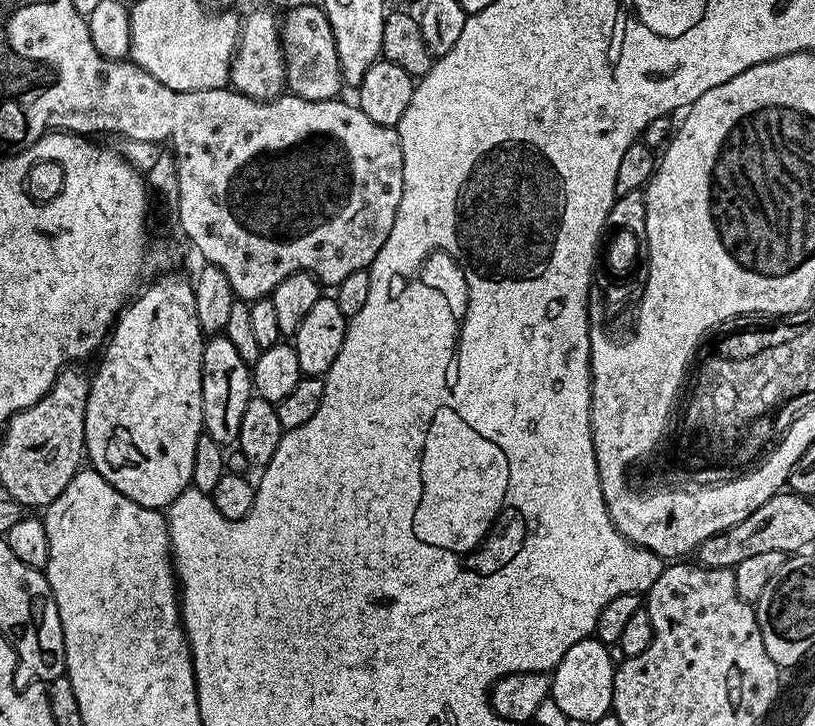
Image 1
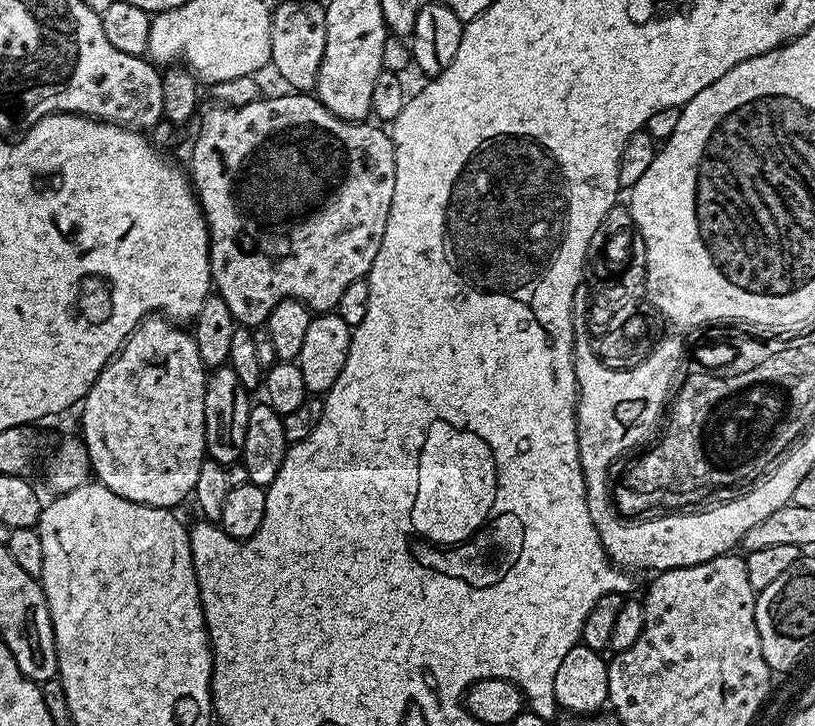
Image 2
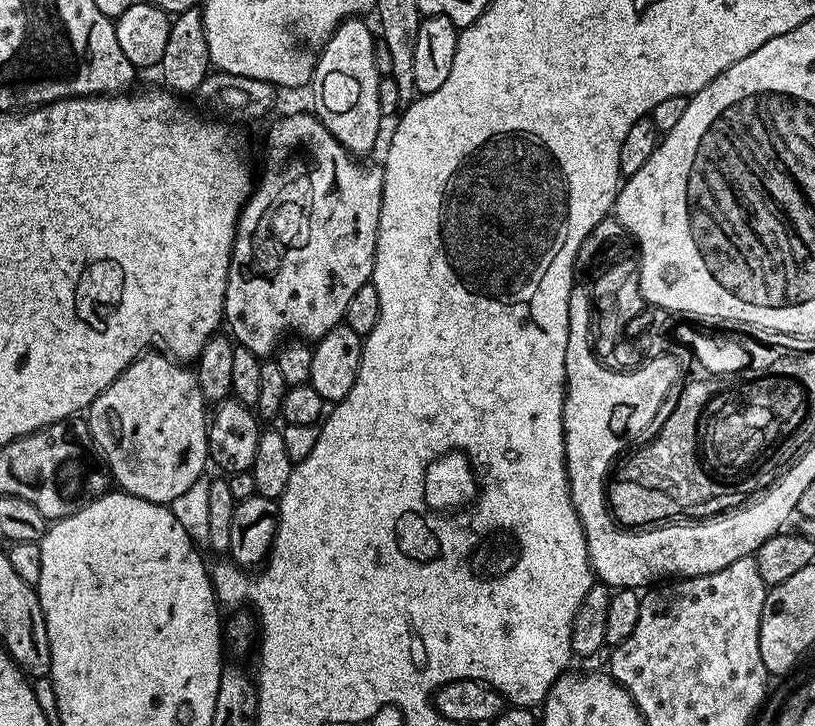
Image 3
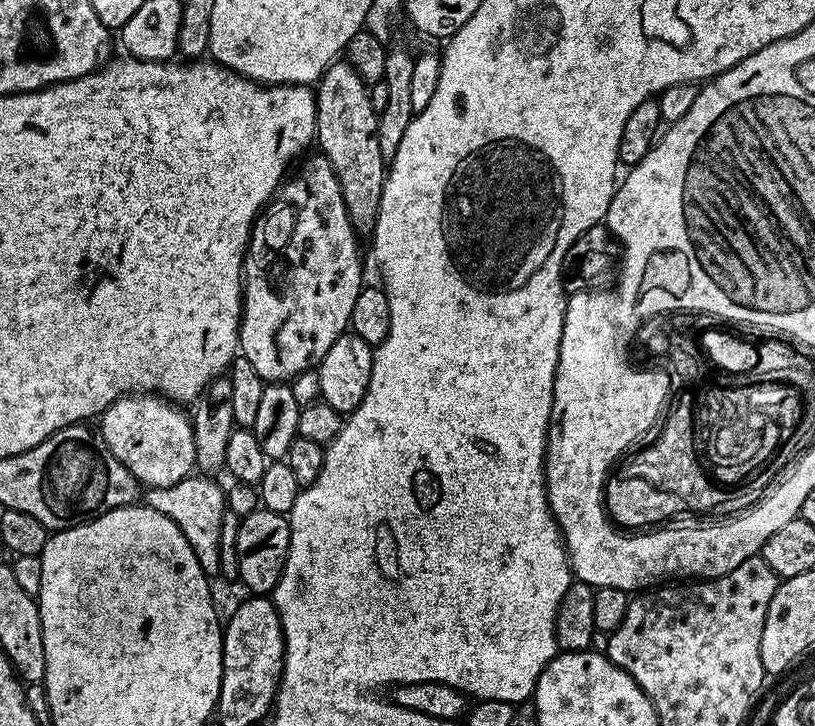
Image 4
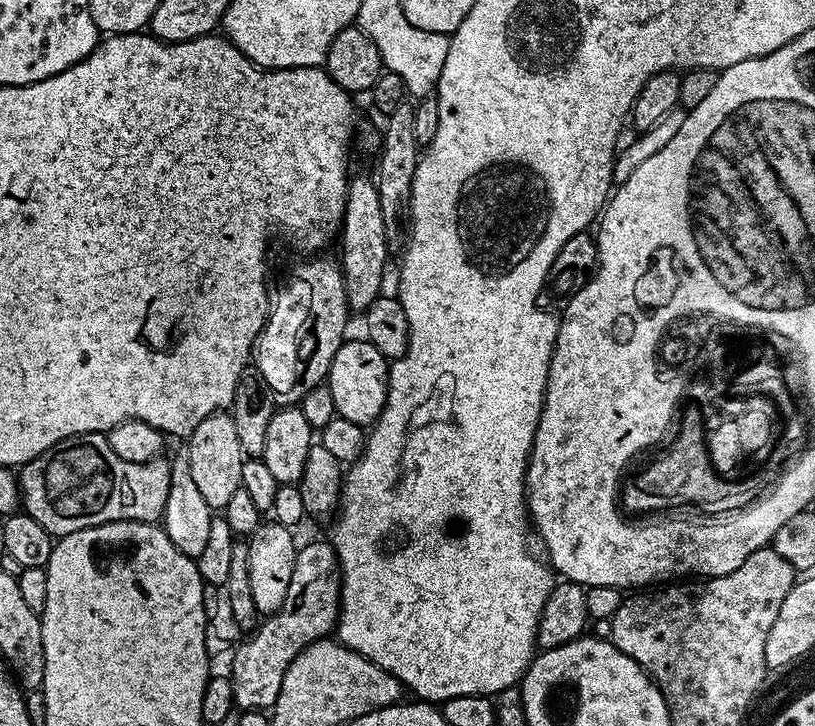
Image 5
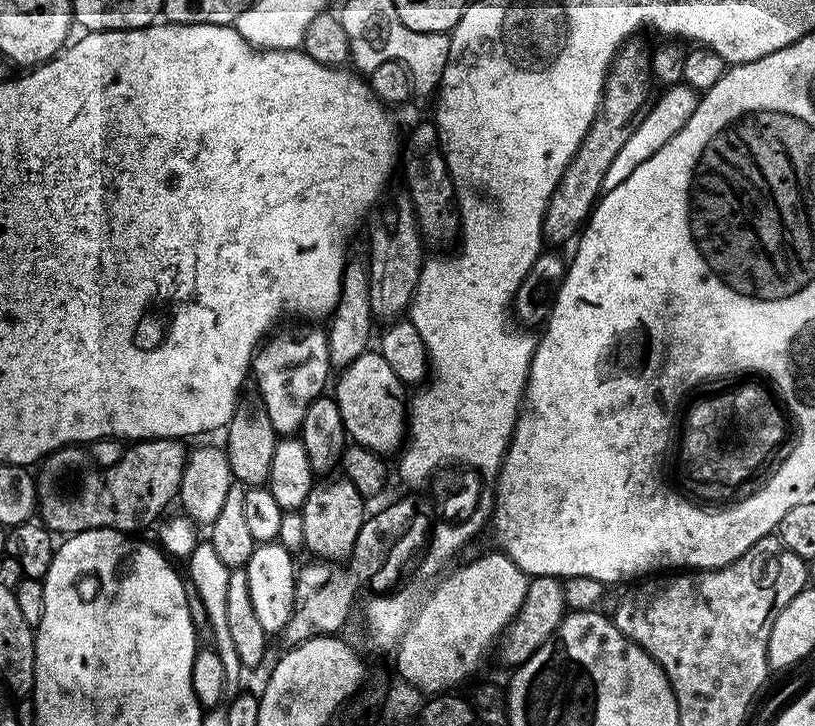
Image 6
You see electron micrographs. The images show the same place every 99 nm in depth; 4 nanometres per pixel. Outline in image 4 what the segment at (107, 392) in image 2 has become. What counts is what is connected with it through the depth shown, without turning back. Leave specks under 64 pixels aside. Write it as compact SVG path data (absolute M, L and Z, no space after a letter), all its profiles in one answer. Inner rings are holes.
M129 394L121 400L115 400L105 412L100 413L98 431L114 458L118 458L118 462L122 462L122 466L126 466L126 470L130 470L130 474L134 474L134 478L149 489L172 487L193 475L196 468L194 430L189 413L181 405L162 396Z

